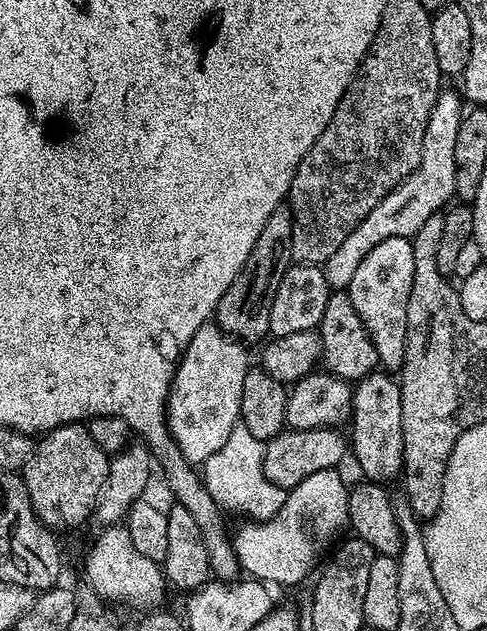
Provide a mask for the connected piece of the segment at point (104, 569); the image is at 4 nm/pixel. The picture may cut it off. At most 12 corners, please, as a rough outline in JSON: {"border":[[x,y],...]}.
{"border":[[107,526],[85,558],[88,589],[109,604],[160,607],[162,563]]}

